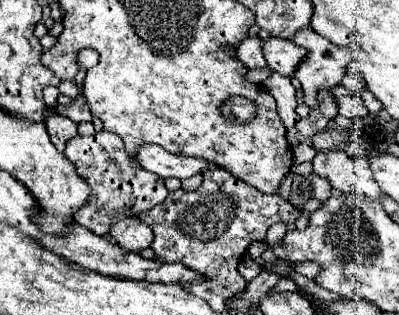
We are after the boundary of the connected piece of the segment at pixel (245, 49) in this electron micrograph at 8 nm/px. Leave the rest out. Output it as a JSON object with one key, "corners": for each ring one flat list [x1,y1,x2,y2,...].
{"corners":[[246,38,238,44,236,48,238,52,238,58,244,62,246,68,268,68,266,60,264,60,264,54,262,54,262,40,260,38]]}

